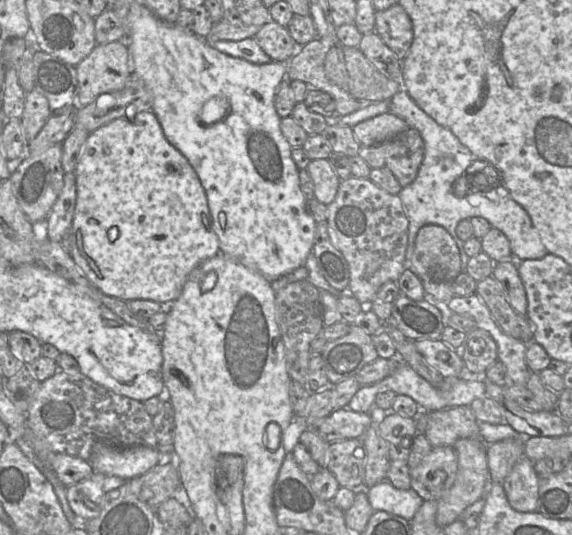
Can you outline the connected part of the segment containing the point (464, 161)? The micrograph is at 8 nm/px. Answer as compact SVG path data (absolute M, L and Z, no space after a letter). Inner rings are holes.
M401 89L389 101L371 103L362 109L340 117L337 124L352 128L362 121L384 113L395 114L402 118L410 128L417 129L425 144L424 159L416 178L408 186L403 187L398 194L409 220L406 268L409 268L415 249L416 236L420 228L427 224L436 224L444 227L455 240L460 252L462 272L466 272L470 257L465 252L464 242L458 237L456 228L460 221L477 216L484 217L494 228L504 233L510 242L514 260L541 259L548 254L548 250L542 243L527 211L512 198L504 196L500 172L497 175L497 185L492 187L491 184L479 184L479 191L468 189L466 170L478 157L462 144L449 129L439 125L423 111L406 90Z

